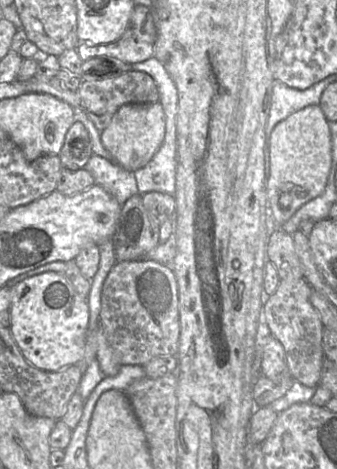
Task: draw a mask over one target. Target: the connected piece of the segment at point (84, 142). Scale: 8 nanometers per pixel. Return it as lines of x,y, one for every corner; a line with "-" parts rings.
76,120
68,129
59,158
64,169
75,171
84,168
91,158
92,143
85,126

